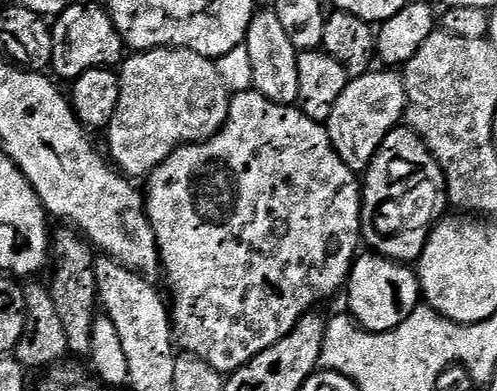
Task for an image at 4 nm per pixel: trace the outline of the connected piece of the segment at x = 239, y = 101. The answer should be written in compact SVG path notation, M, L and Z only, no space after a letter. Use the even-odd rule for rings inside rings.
M249 90L237 91L235 95L228 101L228 117L224 123L224 127L209 138L203 140L200 144L184 144L180 148L174 149L166 158L166 162L159 164L152 173L146 177L148 184L148 192L146 191L146 207L148 217L152 223L154 230L154 238L158 242L158 250L160 251L160 266L162 269L163 279L168 279L168 288L172 291L172 300L170 296L170 315L172 318L172 335L175 343L178 345L181 353L189 356L197 356L202 358L202 362L210 362L210 366L214 366L214 370L231 374L237 372L242 366L246 366L246 362L250 362L250 358L254 358L262 350L266 350L270 346L274 346L274 342L278 342L285 334L290 331L293 326L304 317L307 312L313 311L317 307L319 300L324 300L327 296L332 296L336 291L343 289L348 283L348 276L352 272L352 265L356 263L356 257L362 248L362 237L360 235L360 205L362 203L362 184L358 179L357 173L350 170L350 166L346 166L346 162L342 162L342 158L338 158L338 154L334 150L334 146L328 137L328 129L323 123L311 120L299 107L293 105L280 105L278 102L271 101L262 93ZM248 328L256 331L256 337L253 338L252 344L248 344Z

